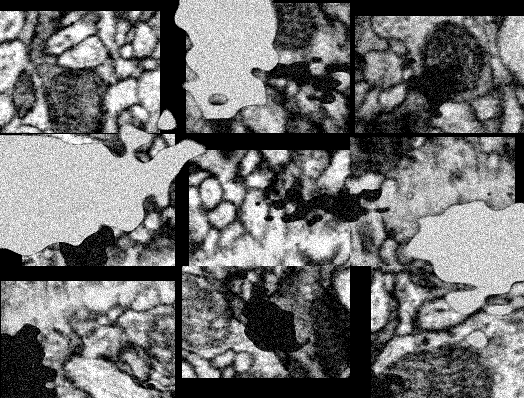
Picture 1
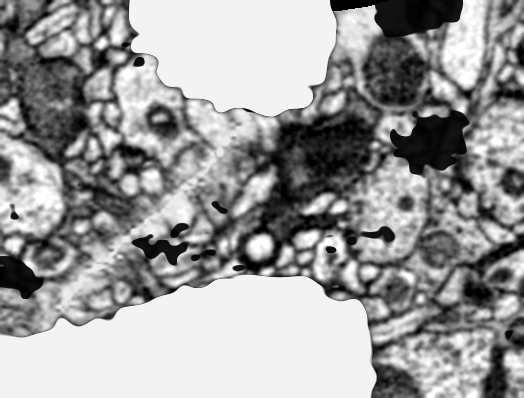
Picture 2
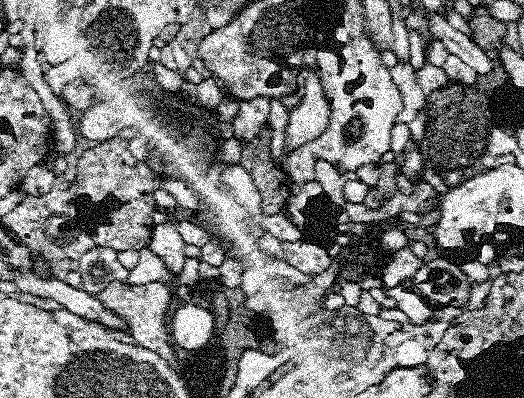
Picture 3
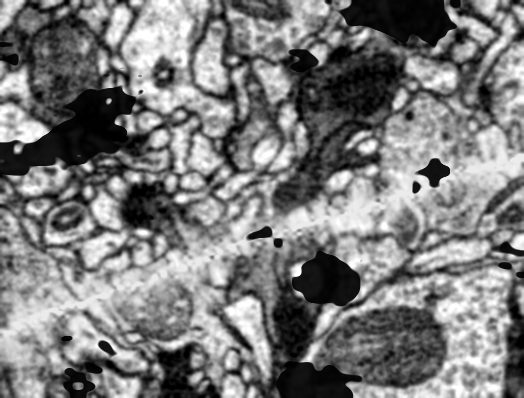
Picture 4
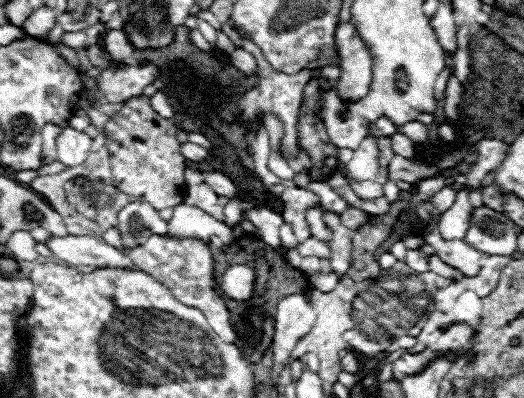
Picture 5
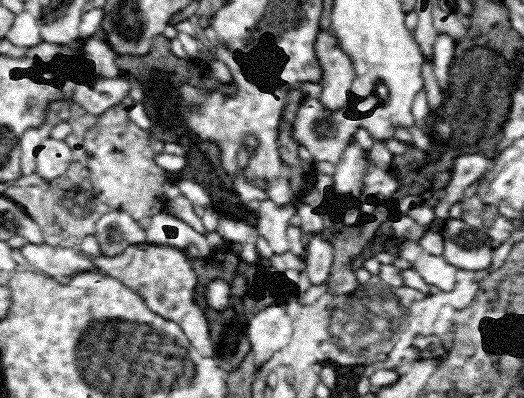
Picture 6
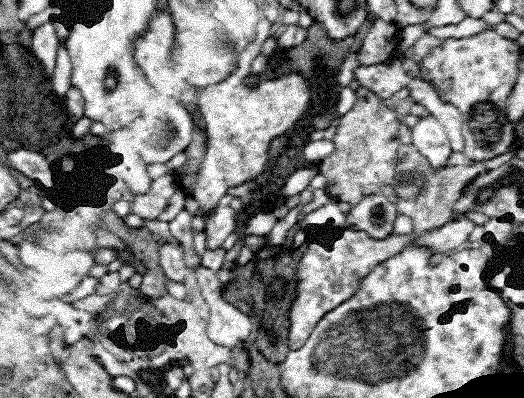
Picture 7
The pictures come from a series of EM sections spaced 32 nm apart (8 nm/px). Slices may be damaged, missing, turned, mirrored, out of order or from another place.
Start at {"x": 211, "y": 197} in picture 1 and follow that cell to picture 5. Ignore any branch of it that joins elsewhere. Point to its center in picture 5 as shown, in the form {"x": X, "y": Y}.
{"x": 404, "y": 146}

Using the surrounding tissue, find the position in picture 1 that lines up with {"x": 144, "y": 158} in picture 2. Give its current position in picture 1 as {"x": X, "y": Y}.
{"x": 202, "y": 168}

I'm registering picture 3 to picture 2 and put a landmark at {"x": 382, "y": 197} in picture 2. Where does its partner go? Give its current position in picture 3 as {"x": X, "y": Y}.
{"x": 124, "y": 184}

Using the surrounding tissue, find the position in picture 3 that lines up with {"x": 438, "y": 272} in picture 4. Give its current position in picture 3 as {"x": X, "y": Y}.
{"x": 64, "y": 309}

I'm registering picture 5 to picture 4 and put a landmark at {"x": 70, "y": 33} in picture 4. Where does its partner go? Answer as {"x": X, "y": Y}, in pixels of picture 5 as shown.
{"x": 494, "y": 44}

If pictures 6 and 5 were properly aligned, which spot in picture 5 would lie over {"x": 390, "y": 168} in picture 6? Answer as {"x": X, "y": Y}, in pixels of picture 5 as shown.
{"x": 411, "y": 153}

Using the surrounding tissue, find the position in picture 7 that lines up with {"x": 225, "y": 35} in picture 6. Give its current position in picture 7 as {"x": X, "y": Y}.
{"x": 248, "y": 30}

